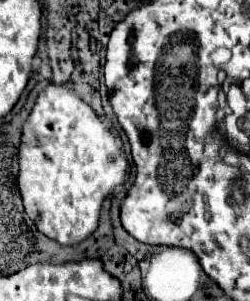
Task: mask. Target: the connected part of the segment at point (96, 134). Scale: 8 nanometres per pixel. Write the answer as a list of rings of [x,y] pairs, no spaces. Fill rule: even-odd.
[[[53,83],[39,93],[35,107],[31,109],[23,125],[19,159],[21,167],[17,185],[29,219],[49,239],[69,247],[85,241],[97,229],[105,199],[109,199],[113,191],[123,185],[127,175],[127,159],[121,155],[121,149],[117,147],[109,125],[105,125],[95,115],[95,111],[77,97],[75,91],[67,87],[57,87]]]

